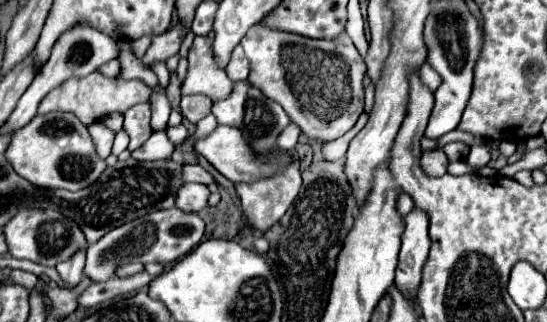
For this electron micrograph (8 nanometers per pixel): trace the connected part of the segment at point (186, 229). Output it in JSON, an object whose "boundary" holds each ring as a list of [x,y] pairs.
{"boundary":[[[180,208],[156,210],[116,230],[110,230],[96,244],[90,244],[84,272],[86,276],[90,276],[92,282],[102,282],[104,278],[110,278],[114,274],[116,266],[122,266],[128,262],[172,264],[180,260],[184,254],[188,254],[194,246],[198,246],[202,236],[204,236],[204,222],[198,218],[198,214],[182,212]]]}

